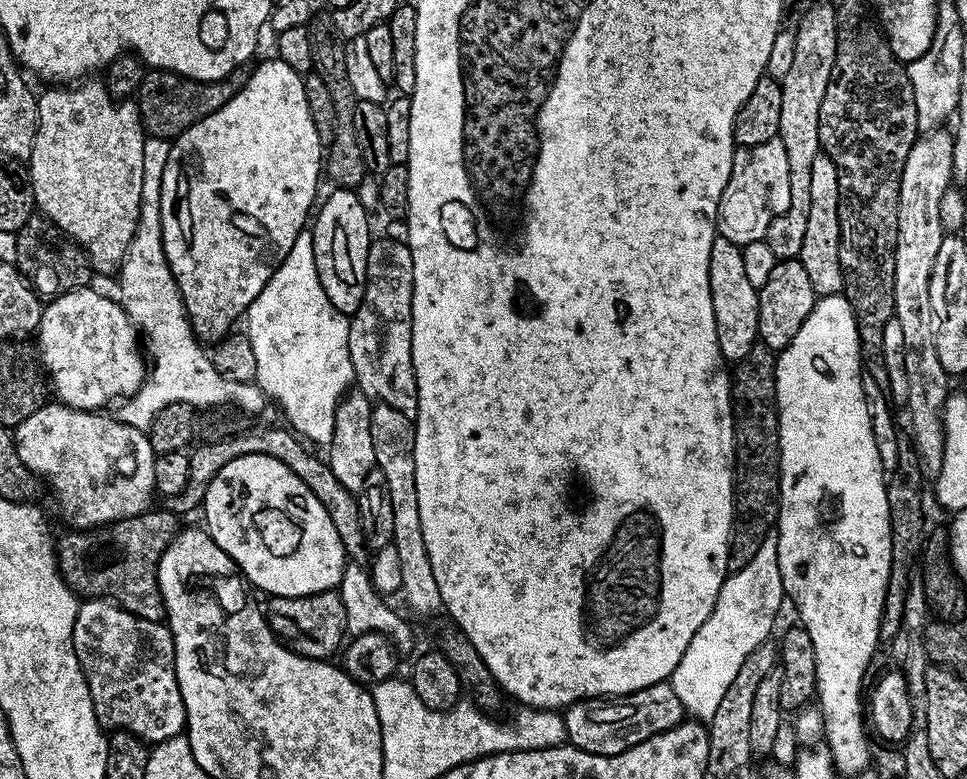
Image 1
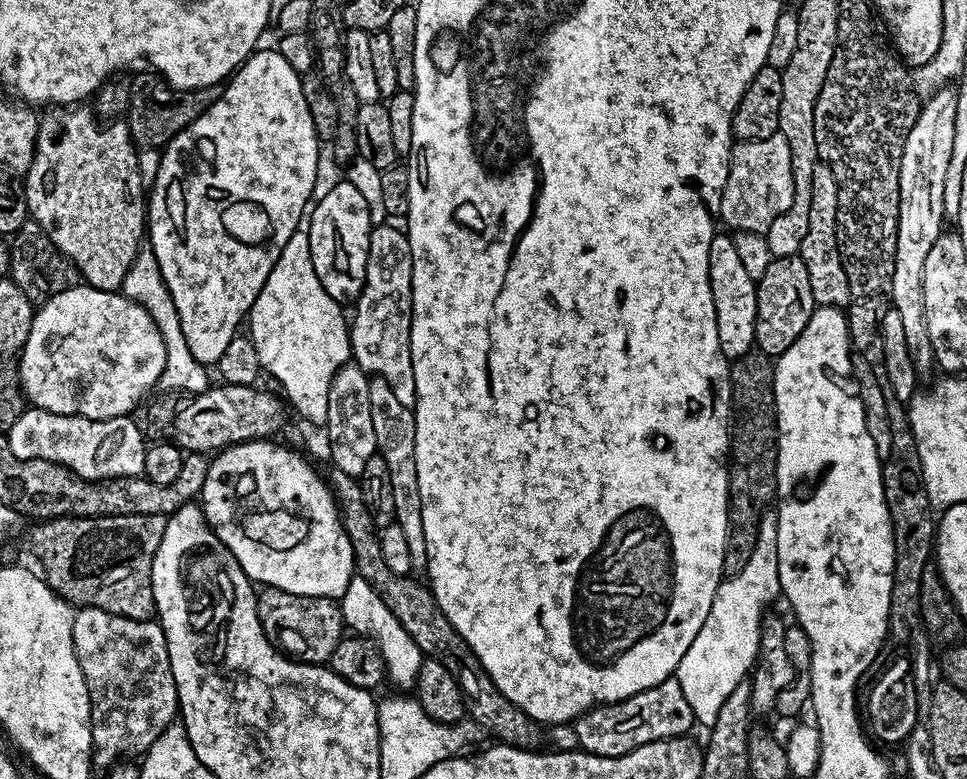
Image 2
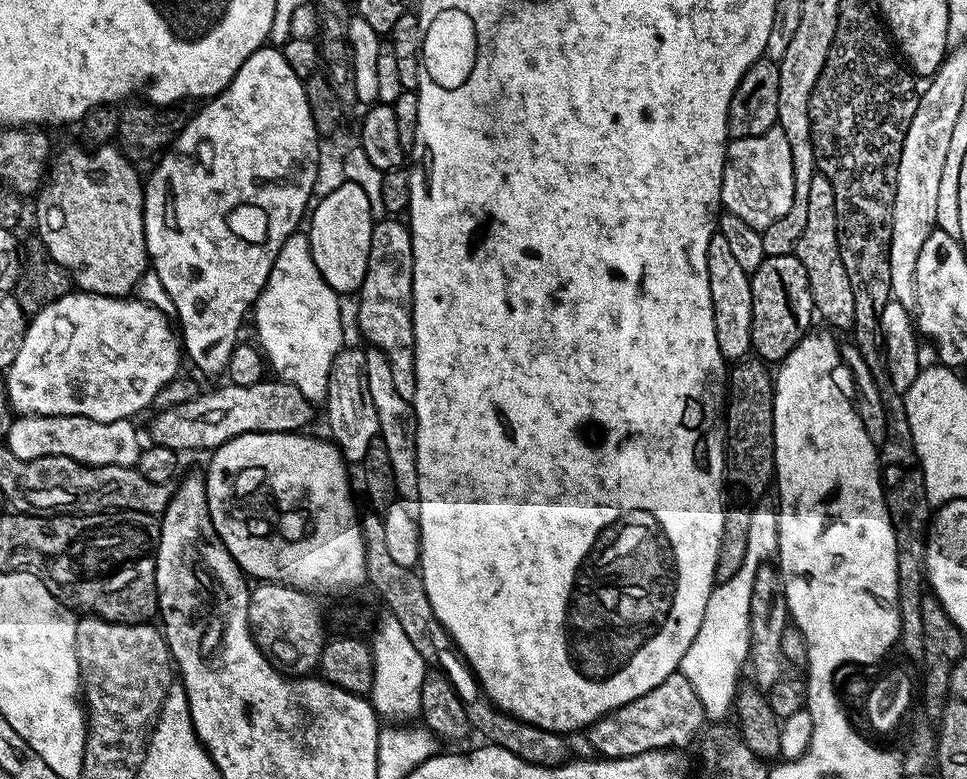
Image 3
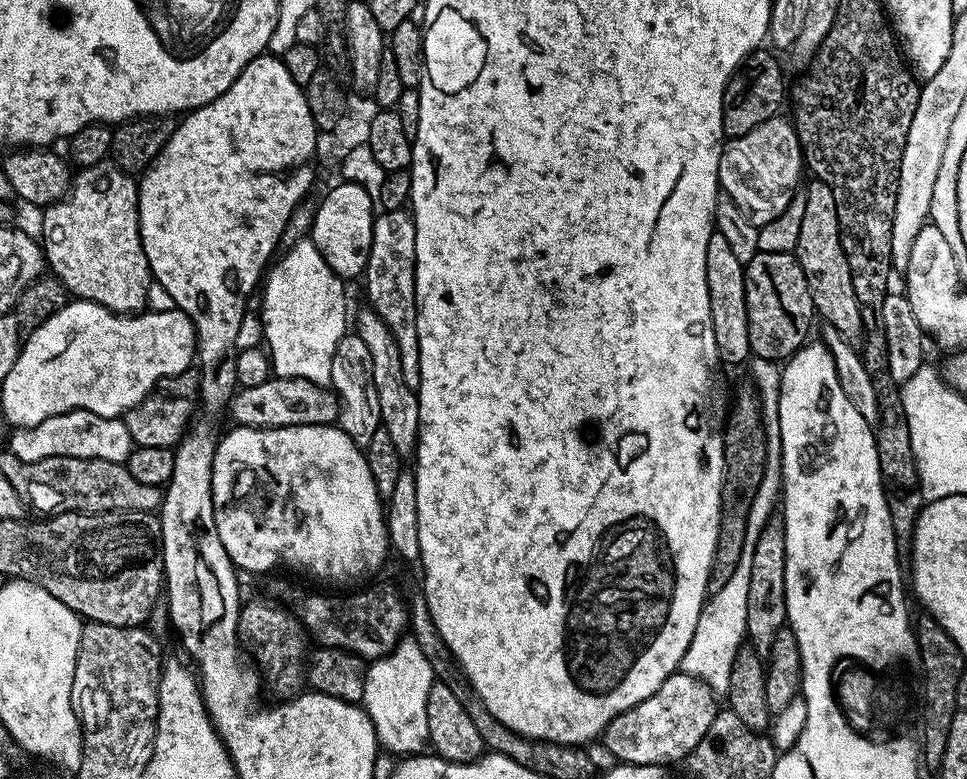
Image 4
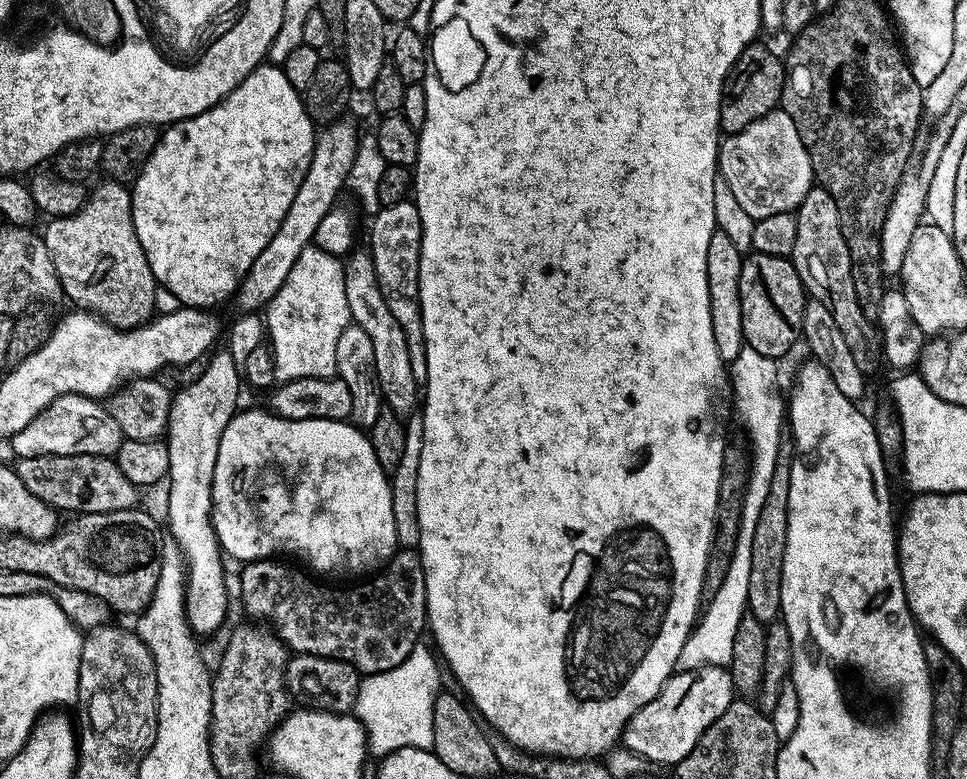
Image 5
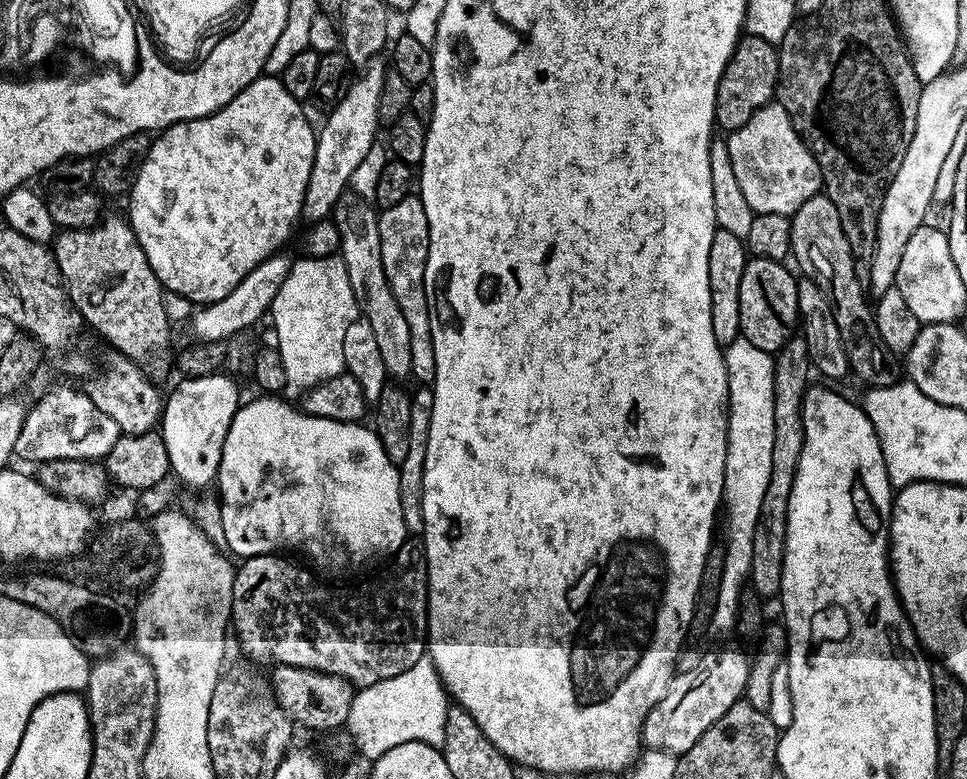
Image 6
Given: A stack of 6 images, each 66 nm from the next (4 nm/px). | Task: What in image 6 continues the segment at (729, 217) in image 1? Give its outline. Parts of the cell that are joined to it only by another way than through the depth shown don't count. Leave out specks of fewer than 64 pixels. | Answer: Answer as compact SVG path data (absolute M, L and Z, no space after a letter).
M779 102L762 106L746 126L727 133L730 166L738 178L738 190L746 197L753 213L782 214L791 217L811 196L822 188L822 177L816 157L790 122L790 114Z

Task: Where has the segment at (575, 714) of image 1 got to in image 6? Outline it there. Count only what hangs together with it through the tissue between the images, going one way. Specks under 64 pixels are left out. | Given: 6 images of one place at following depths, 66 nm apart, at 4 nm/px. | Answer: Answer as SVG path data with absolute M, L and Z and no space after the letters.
M716 648L705 656L697 655L691 668L677 671L673 675L666 694L662 694L662 698L646 714L642 729L643 747L673 754L690 750L690 746L694 746L694 742L698 742L698 738L702 738L702 734L706 734L706 730L710 730L710 726L714 726L714 722L718 722L718 718L722 718L722 714L726 714L730 706L741 703L744 687L748 681L749 663L749 657L747 655L744 657L736 648Z

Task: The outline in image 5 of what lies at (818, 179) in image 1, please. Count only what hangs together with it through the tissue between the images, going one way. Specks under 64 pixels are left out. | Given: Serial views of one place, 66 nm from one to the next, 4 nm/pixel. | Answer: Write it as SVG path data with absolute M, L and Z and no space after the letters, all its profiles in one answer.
M813 186L802 198L794 215L798 222L798 238L794 238L794 250L790 257L804 283L805 293L811 299L822 302L834 317L838 330L842 330L850 354L858 370L872 374L882 364L882 349L877 325L858 306L858 294L854 294L854 274L850 250L846 250L846 238L842 238L842 222L838 218L838 202L830 198L825 188Z

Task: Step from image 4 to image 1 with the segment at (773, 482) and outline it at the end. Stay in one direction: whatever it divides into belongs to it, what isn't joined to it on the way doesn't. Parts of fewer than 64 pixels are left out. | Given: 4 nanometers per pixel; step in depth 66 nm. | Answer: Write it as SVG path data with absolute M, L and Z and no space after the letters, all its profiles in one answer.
M769 534L762 546L758 546L758 554L754 554L746 566L725 576L714 610L710 610L710 618L706 618L695 632L690 646L669 677L669 684L691 717L700 722L712 720L742 662L771 637L768 635L783 604L786 604L786 593L778 570L778 538Z

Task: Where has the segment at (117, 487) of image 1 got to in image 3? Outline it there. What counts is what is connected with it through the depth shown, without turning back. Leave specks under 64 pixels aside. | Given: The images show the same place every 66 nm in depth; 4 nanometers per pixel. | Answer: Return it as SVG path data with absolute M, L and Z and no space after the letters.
M20 416L13 419L8 439L8 448L18 458L23 460L33 460L43 456L65 456L74 458L79 464L93 464L94 466L114 466L133 467L139 461L142 451L142 443L136 437L135 423L132 420L115 420L114 422L94 422L85 416Z

